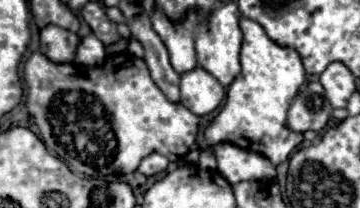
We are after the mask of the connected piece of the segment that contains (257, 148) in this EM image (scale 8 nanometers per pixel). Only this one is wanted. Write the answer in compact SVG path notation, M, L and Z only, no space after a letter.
M241 18L239 24L243 30L241 74L227 88L227 104L205 130L205 142L231 142L239 148L267 156L273 164L281 164L303 142L303 134L291 132L285 126L289 104L305 82L303 60L293 48L275 44L255 20Z

